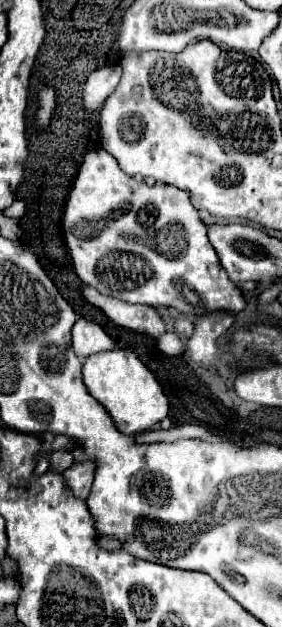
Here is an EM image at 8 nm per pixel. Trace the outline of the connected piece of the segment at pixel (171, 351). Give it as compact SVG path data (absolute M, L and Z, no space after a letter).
M165 333L163 337L157 339L157 349L163 355L175 357L175 355L181 355L183 353L183 343L181 343L181 339L175 333Z

